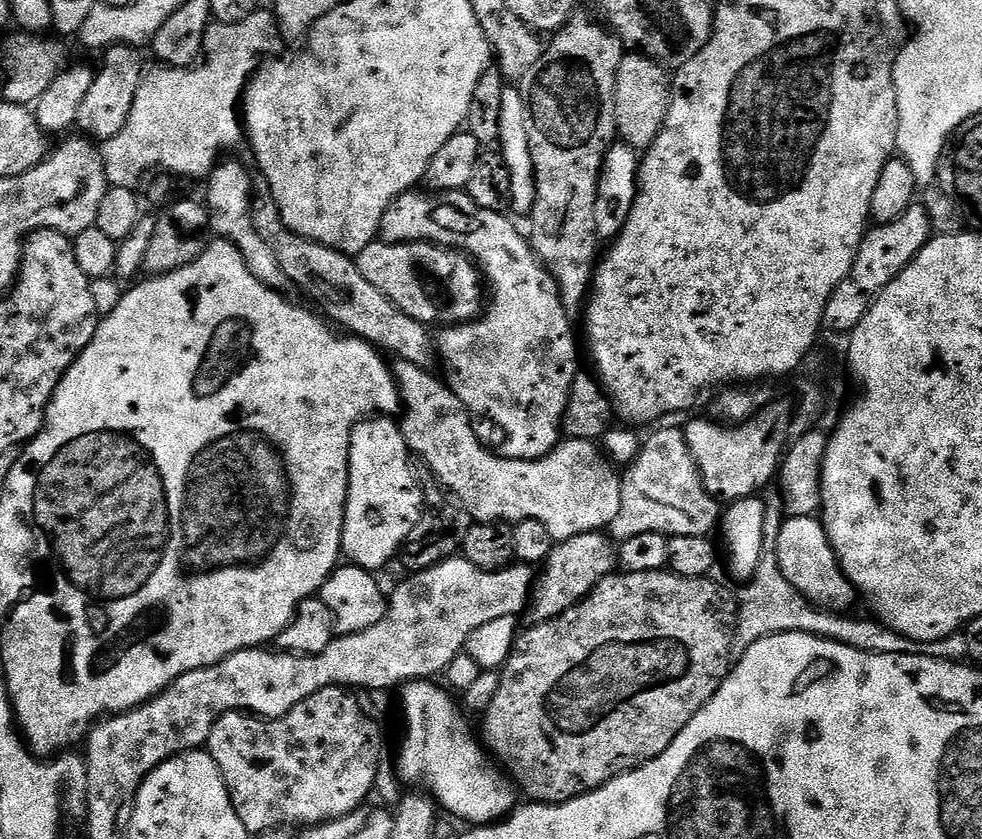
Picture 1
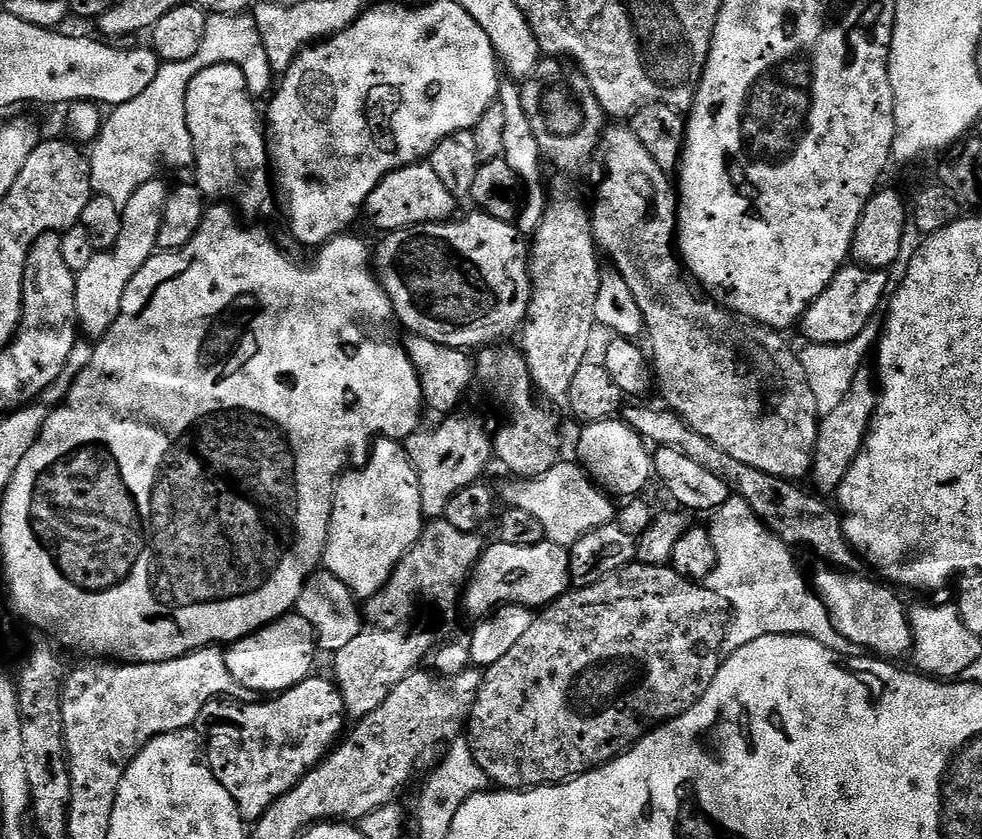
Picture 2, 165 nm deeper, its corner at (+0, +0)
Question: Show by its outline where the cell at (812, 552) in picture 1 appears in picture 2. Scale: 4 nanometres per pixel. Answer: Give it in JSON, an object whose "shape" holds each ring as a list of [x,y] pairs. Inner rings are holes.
{"shape":[[[820,566],[814,579],[814,588],[826,606],[836,628],[858,642],[869,653],[880,658],[907,657],[912,651],[912,622],[909,609],[895,596],[891,587],[875,584],[864,576],[855,576],[852,570],[841,570],[831,566]]]}

